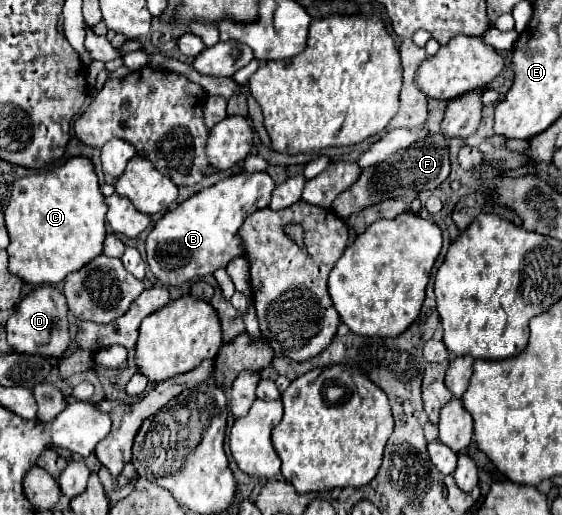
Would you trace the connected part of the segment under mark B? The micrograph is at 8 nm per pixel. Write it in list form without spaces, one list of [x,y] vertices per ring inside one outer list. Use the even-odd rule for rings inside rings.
[[[236,173],[232,177],[226,177],[218,181],[212,187],[204,187],[198,193],[194,193],[190,199],[180,203],[176,209],[168,211],[150,231],[146,239],[146,261],[150,265],[150,271],[154,277],[164,283],[164,285],[182,285],[186,281],[194,281],[198,277],[210,275],[220,267],[226,267],[226,263],[234,257],[242,255],[240,239],[238,239],[238,229],[242,227],[244,219],[252,215],[258,209],[268,207],[272,191],[274,191],[274,181],[268,173]]]

